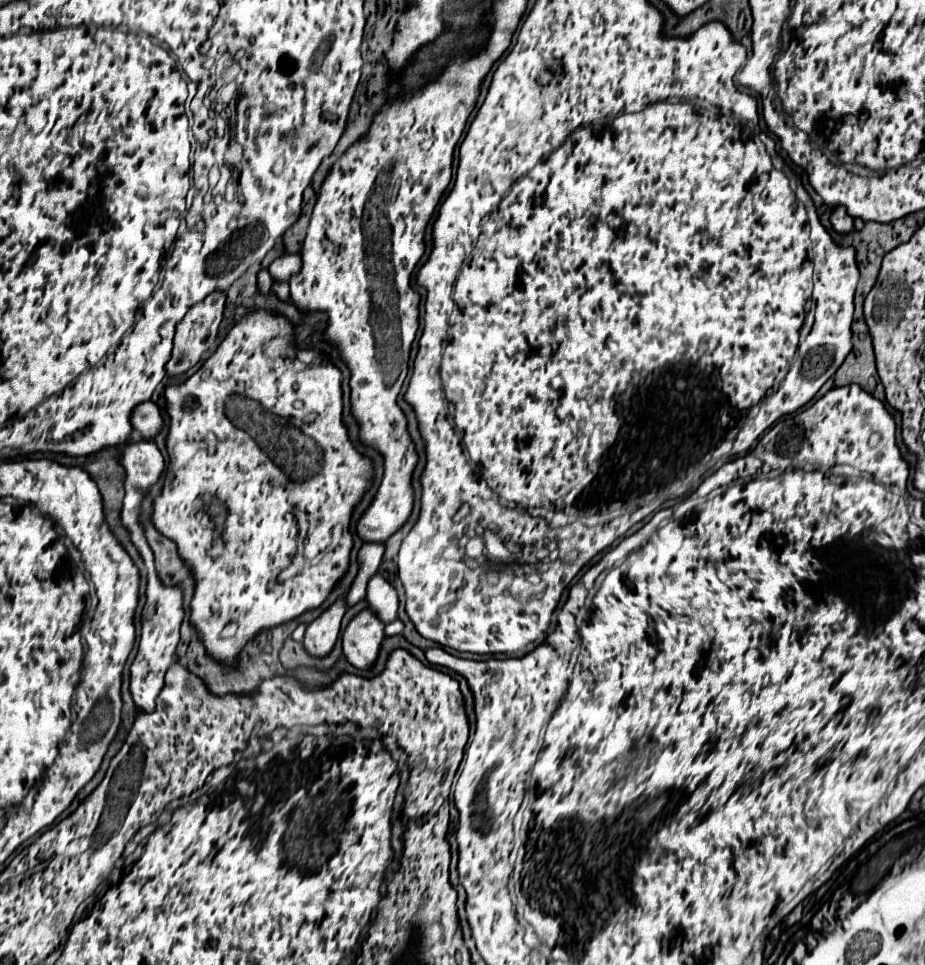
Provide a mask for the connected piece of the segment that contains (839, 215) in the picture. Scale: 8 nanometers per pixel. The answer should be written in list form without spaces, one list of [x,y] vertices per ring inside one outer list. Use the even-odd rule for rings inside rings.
[[[838,207],[838,209],[832,209],[830,211],[830,223],[832,223],[832,227],[836,229],[836,231],[840,231],[840,233],[846,233],[846,231],[850,231],[854,225],[854,219],[848,215],[848,211],[846,209],[842,209],[842,207]]]

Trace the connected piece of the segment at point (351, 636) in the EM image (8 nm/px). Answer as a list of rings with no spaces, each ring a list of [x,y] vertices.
[[[362,609],[348,623],[342,635],[344,655],[354,667],[368,669],[378,657],[382,639],[384,639],[384,623],[370,609]]]

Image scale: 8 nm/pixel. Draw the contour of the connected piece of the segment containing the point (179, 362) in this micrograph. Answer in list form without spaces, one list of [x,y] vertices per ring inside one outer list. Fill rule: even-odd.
[[[210,293],[202,303],[194,305],[184,321],[176,327],[176,337],[174,337],[174,349],[172,349],[172,357],[170,361],[166,363],[166,371],[170,377],[178,377],[178,375],[184,375],[188,369],[192,369],[200,359],[202,355],[212,349],[212,345],[216,343],[216,337],[218,337],[218,325],[222,321],[222,311],[224,311],[224,301],[226,301],[226,295],[224,293]]]

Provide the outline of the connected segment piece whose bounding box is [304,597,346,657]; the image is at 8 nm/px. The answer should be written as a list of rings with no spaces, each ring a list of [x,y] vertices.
[[[340,597],[308,625],[304,635],[304,647],[312,655],[324,657],[326,653],[332,651],[340,633],[340,621],[344,613],[346,613],[346,599]]]

